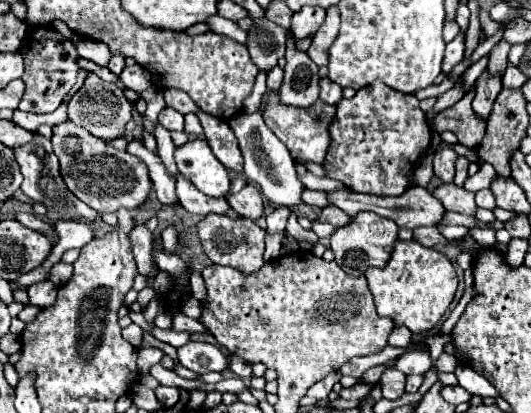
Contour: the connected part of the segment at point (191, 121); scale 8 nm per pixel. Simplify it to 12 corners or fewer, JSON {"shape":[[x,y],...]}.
{"shape":[[194,112],[184,114],[186,128],[192,136],[202,136],[198,116]]}

